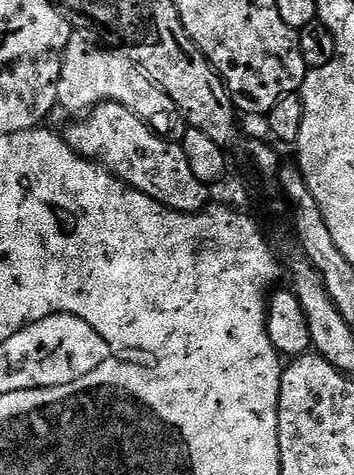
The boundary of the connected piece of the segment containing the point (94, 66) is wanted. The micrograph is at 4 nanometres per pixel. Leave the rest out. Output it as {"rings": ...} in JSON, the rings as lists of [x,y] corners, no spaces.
{"rings":[[[78,30],[72,31],[63,51],[57,82],[57,104],[67,112],[79,112],[75,114],[86,114],[98,104],[120,104],[142,118],[158,136],[179,142],[185,131],[183,113],[164,88],[159,87],[128,56],[122,56],[115,49]]]}

